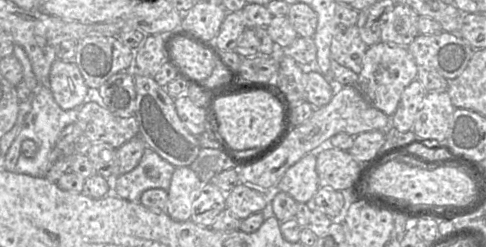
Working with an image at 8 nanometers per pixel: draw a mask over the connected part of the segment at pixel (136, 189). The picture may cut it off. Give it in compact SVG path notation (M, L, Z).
M146 148L140 163L131 172L120 174L111 180L111 193L131 202L139 202L141 194L150 189L168 190L175 167L162 159L157 153Z

